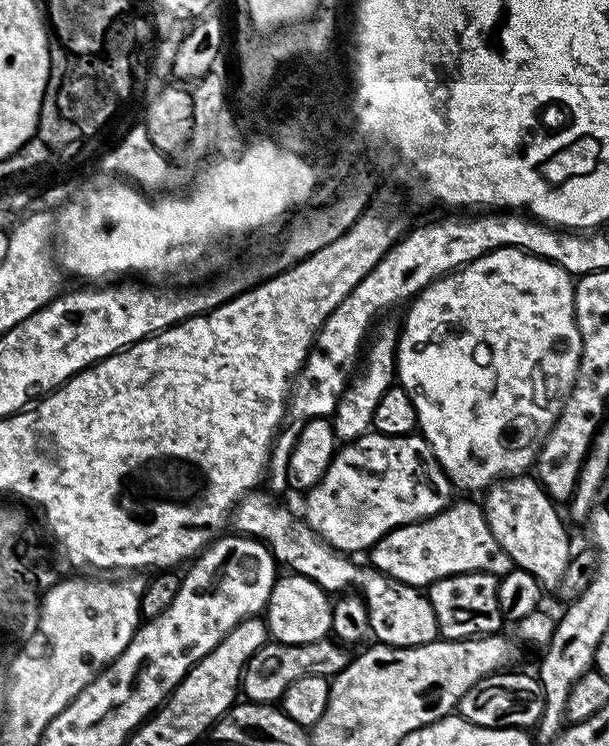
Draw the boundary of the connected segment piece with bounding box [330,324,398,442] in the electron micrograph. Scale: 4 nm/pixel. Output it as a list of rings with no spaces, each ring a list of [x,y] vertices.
[[[384,324],[377,332],[375,329],[374,335],[363,353],[362,367],[353,375],[335,412],[330,417],[337,441],[351,442],[373,431],[374,410],[378,410],[378,402],[382,402],[382,396],[386,394],[388,388],[393,387],[396,380],[396,361],[398,359],[396,340],[398,344],[397,325],[395,328],[392,324]]]

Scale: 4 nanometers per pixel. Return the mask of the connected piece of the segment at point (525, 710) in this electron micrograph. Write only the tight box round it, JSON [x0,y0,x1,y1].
[459,670,548,730]

